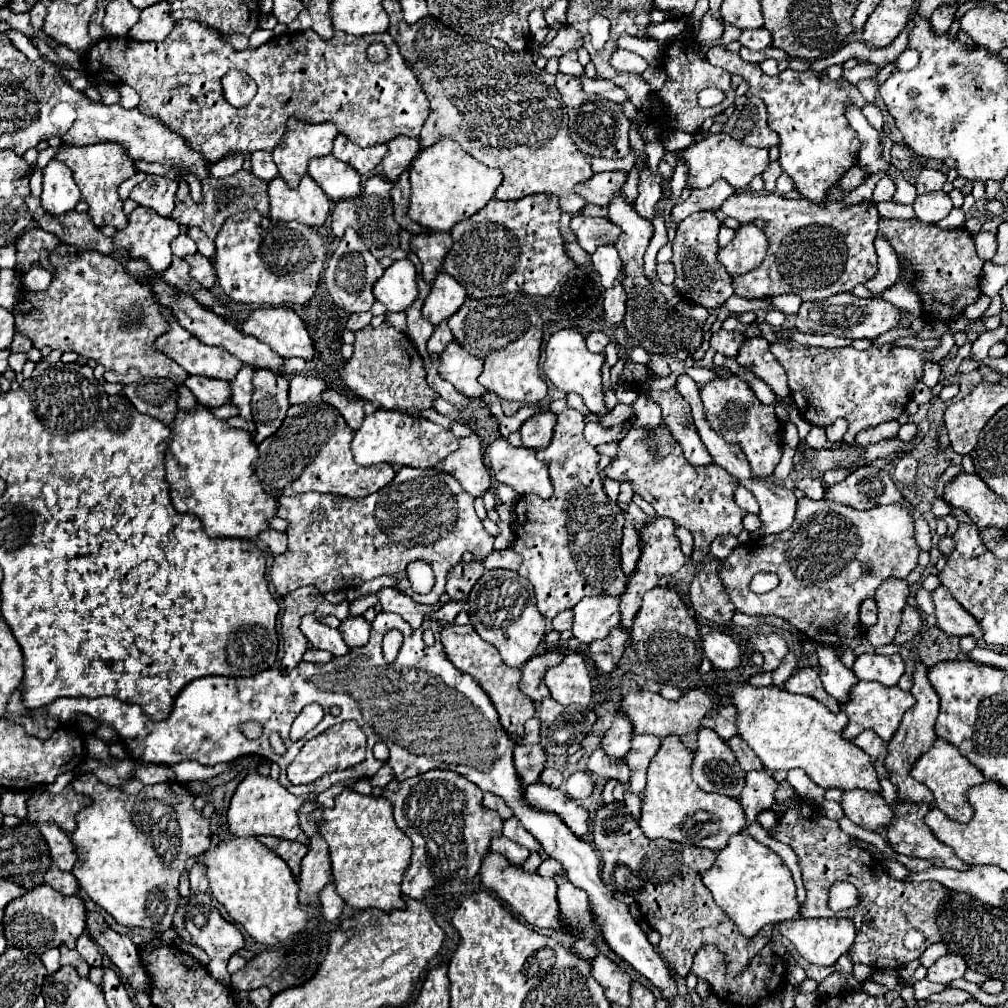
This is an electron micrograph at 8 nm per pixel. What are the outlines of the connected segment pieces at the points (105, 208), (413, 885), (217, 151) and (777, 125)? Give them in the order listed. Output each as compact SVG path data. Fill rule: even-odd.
M100 142L100 144L90 144L90 146L62 146L54 160L64 162L72 174L74 180L82 192L82 200L90 206L88 214L92 218L92 222L102 228L102 226L114 226L117 230L126 228L128 220L126 214L122 210L122 200L118 198L118 186L130 178L132 174L136 174L136 166L130 160L130 156L126 156L126 150L120 144L112 144L112 142Z
M428 770L410 780L390 780L384 786L384 798L394 806L396 826L406 832L414 844L410 866L402 880L402 892L410 898L424 898L432 892L432 882L454 878L472 878L480 870L480 860L490 848L494 836L502 836L502 818L498 812L482 806L482 790L458 772Z
M180 20L176 22L174 30L168 34L162 42L136 42L132 38L116 38L116 36L104 36L102 40L94 42L88 52L84 54L86 72L92 82L120 86L128 84L140 94L138 110L154 116L162 116L170 128L178 128L182 136L190 140L192 148L198 148L198 152L204 154L208 162L218 162L220 158L226 158L232 152L256 152L256 150L268 150L272 152L286 132L286 122L290 118L298 118L302 122L332 122L336 124L338 132L344 134L350 142L368 148L374 144L386 144L388 140L396 136L418 136L422 124L428 118L428 98L422 92L422 88L416 82L414 72L408 68L404 58L398 52L398 46L394 38L384 34L374 36L350 36L346 32L334 32L330 40L322 40L316 32L288 32L274 36L270 42L266 42L260 48L246 48L246 50L234 50L214 28L200 24L196 20ZM374 40L380 40L386 44L390 56L382 64L372 64L366 58L366 46ZM228 70L240 70L246 72L256 84L258 92L256 98L244 106L234 108L226 102L222 94L220 78Z
M722 44L712 46L706 54L710 64L728 70L730 74L738 74L748 80L750 88L746 96L760 96L768 108L768 126L780 136L780 166L792 176L796 190L812 200L824 202L826 190L832 188L848 168L856 164L860 140L848 120L844 118L846 104L858 104L862 96L856 86L848 80L830 80L826 72L806 70L796 72L786 68L778 76L766 76L760 64L752 64L740 58L738 52L726 50Z

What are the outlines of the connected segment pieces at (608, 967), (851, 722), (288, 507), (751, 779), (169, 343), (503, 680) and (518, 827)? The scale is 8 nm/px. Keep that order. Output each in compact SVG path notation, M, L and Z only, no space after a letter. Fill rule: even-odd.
M598 954L592 960L592 976L604 986L606 998L620 1006L630 1004L630 976L608 956Z
M858 682L852 686L850 696L844 704L840 704L840 708L846 712L848 716L848 724L842 730L842 736L846 740L852 740L854 736L858 736L862 730L872 728L882 740L890 740L892 734L896 732L896 728L900 726L900 720L904 716L904 712L914 704L914 696L910 692L900 690L898 686L882 686L878 682Z
M400 468L390 484L370 494L368 498L346 498L306 492L298 496L282 496L278 500L278 506L278 516L290 522L286 530L288 550L274 560L270 570L272 584L280 596L310 584L318 586L326 594L362 586L366 580L378 576L394 576L398 580L396 590L410 596L414 602L438 604L446 588L446 574L452 570L454 564L462 560L464 552L472 552L476 560L484 560L494 550L494 536L484 530L482 520L476 516L474 498L468 492L462 492L462 486L458 484L458 480L454 480L454 476L436 468ZM414 560L424 560L432 566L436 574L436 584L430 594L416 594L406 580L406 564Z
M766 770L746 772L746 786L740 792L740 804L746 812L746 820L754 822L758 812L774 804L774 792L778 784L774 776Z
M154 292L154 300L156 300L162 316L164 316L166 322L168 322L168 332L164 332L164 334L160 334L160 336L156 338L154 348L158 348L160 352L164 352L164 354L166 354L168 358L172 358L174 362L178 362L188 374L198 374L198 376L208 376L208 378L228 380L228 382L234 380L236 372L242 368L242 362L240 362L236 356L232 356L230 352L226 352L224 348L220 348L220 346L206 346L206 344L198 342L198 338L196 338L192 332L188 332L186 328L182 328L182 326L178 324L178 320L176 320L174 314L172 314L172 310L160 302L160 296L158 296L156 292Z
M456 622L454 624L442 624L440 626L440 638L442 638L444 650L448 654L448 660L452 660L452 664L460 672L470 674L480 684L480 688L488 694L490 702L494 704L494 708L498 712L502 728L506 728L506 732L510 732L510 734L522 736L524 734L524 722L536 714L536 706L518 688L520 670L518 668L506 668L506 664L502 664L502 658L498 656L498 650L492 644L484 642L474 632L472 624L466 624L466 626L460 626Z
M516 816L504 820L504 836L522 844L522 846L526 846L528 850L534 850L534 852L540 850L538 840L534 840L534 836L530 836L530 832L526 832L526 828L516 820Z

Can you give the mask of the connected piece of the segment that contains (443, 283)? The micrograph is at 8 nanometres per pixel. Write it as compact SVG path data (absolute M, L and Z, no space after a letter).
M438 272L422 304L422 316L432 324L440 324L448 320L464 304L464 300L466 290L462 290L462 284L458 284L452 276L446 276L446 272Z

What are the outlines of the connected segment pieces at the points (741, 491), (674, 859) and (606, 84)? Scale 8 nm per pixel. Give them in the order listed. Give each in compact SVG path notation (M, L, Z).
M740 486L740 488L734 492L734 500L736 500L736 504L738 504L744 512L752 512L752 514L758 514L758 512L760 512L754 494L752 494L750 490L746 490L744 486Z
M610 802L598 808L590 826L594 844L602 858L602 882L608 890L630 894L638 902L642 916L646 916L648 924L662 936L658 952L678 976L686 976L690 972L692 958L702 946L714 944L718 952L722 952L726 964L734 964L734 974L728 974L734 978L748 966L756 952L770 942L772 926L762 928L748 940L740 936L734 924L730 924L714 904L710 892L702 884L704 872L714 864L716 854L712 850L664 838L650 840L642 834L624 802Z
M582 76L580 82L582 82L582 88L586 90L586 94L598 94L598 96L602 96L606 100L614 100L614 102L628 100L626 92L622 88L618 88L616 84L612 84L610 80L592 80L588 76Z

